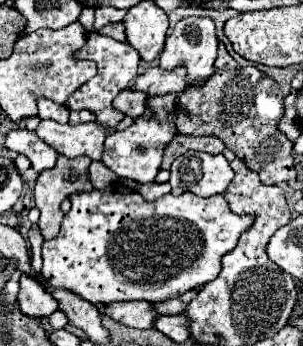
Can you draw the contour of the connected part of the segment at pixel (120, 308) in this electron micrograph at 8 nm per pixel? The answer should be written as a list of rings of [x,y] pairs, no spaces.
[[[117,302],[105,306],[105,314],[131,328],[153,328],[159,312],[151,312],[151,302]]]

